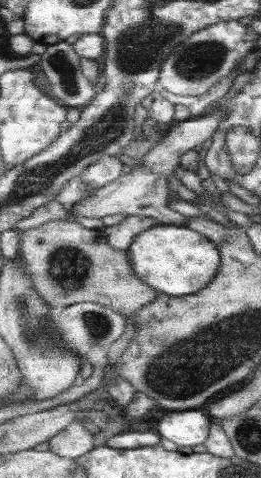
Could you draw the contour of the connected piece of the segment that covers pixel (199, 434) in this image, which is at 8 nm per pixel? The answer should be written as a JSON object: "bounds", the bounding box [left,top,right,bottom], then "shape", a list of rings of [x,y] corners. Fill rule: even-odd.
{"bounds":[157,409,211,446],"shape":[[[204,409],[172,411],[173,414],[161,416],[161,426],[157,424],[159,438],[174,442],[176,446],[195,446],[206,439],[211,418]]]}

